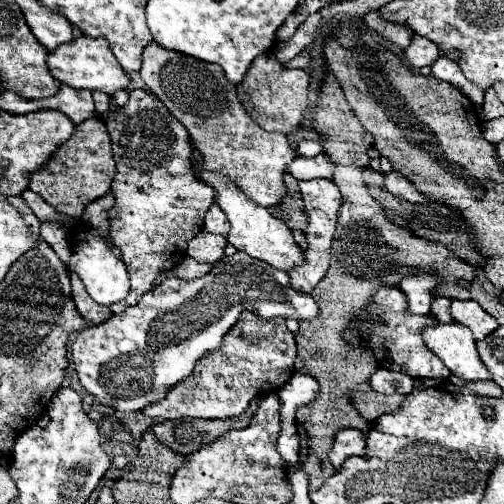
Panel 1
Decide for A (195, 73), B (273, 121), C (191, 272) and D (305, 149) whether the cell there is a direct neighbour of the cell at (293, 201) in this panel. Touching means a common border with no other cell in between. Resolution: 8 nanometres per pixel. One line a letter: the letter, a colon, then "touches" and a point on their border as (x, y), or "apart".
A: touches (284, 191)
B: apart
C: apart
D: apart

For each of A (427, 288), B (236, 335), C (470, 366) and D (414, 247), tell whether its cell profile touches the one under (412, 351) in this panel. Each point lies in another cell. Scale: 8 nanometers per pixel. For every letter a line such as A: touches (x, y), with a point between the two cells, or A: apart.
A: touches (408, 305)
B: apart
C: touches (430, 349)
D: touches (350, 319)

